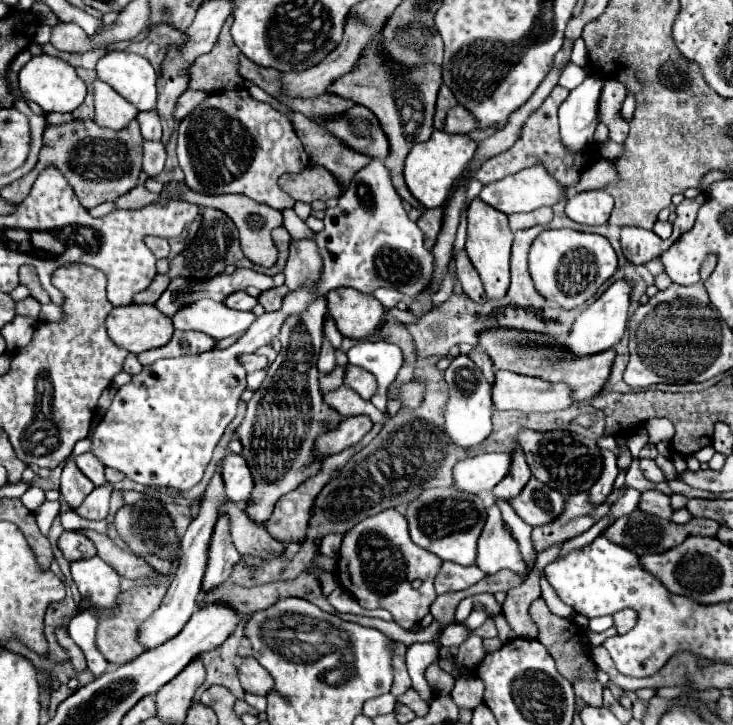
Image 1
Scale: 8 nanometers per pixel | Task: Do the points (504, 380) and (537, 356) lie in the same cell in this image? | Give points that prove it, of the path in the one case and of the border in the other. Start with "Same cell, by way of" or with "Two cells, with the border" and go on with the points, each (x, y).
Two cells, with the border (496, 369), (510, 370), (517, 374), (541, 378), (541, 380), (551, 381), (553, 384), (563, 383), (570, 385), (570, 389), (573, 390), (574, 402)

